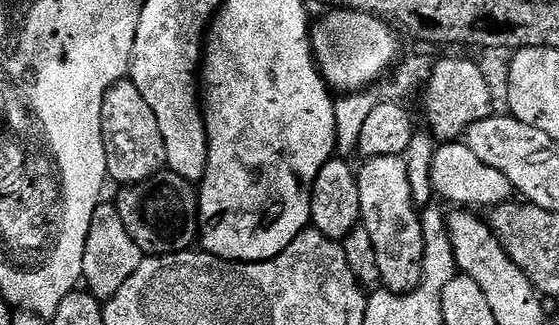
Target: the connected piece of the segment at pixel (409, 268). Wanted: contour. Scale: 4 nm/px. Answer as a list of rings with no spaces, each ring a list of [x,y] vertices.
[[[401,155],[396,157],[376,157],[367,159],[357,168],[358,188],[360,189],[361,222],[368,229],[368,237],[372,237],[372,245],[376,249],[376,261],[380,264],[381,286],[397,295],[407,295],[422,284],[424,273],[424,233],[419,208],[415,206],[412,188],[409,185],[408,165]]]

